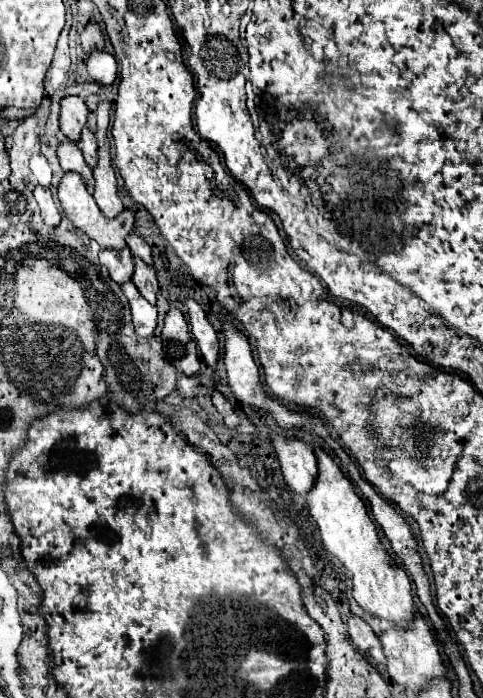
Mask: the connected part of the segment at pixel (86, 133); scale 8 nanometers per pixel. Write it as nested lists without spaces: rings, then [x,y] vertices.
[[[86,126],[84,130],[82,130],[82,134],[80,134],[80,142],[78,142],[78,148],[82,150],[82,156],[84,156],[84,160],[86,160],[86,164],[90,166],[90,168],[94,168],[96,166],[96,162],[98,162],[98,144],[96,144],[96,138],[94,138],[94,132]]]

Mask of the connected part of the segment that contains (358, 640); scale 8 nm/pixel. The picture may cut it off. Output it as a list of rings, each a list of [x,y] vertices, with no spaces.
[[[350,616],[348,618],[348,636],[350,636],[352,644],[360,652],[368,654],[376,664],[386,664],[380,640],[376,638],[376,634],[372,632],[372,628],[362,618],[358,618],[358,616]]]

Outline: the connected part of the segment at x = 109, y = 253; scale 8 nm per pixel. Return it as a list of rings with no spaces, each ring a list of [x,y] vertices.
[[[104,248],[104,250],[100,250],[100,262],[108,268],[112,280],[118,282],[118,284],[128,282],[132,272],[134,272],[130,248],[122,248],[122,250]]]

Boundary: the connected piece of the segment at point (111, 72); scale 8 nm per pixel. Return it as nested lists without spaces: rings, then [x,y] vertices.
[[[96,50],[89,54],[87,60],[87,71],[96,84],[100,86],[110,86],[116,80],[118,64],[116,58],[104,50]]]

